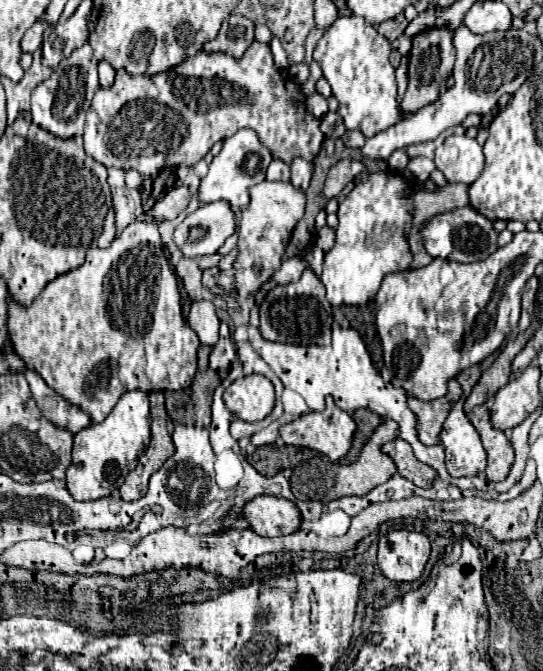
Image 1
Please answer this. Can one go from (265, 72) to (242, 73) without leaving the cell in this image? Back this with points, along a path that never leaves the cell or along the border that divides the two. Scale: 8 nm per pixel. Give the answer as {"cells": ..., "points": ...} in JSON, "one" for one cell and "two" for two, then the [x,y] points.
{"cells":"one","points":[[265,73]]}

